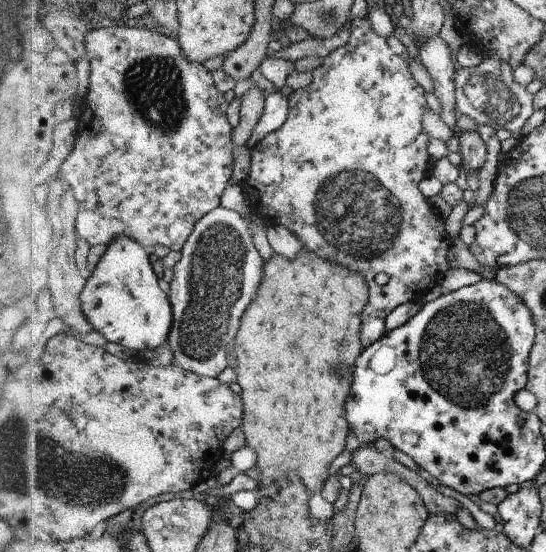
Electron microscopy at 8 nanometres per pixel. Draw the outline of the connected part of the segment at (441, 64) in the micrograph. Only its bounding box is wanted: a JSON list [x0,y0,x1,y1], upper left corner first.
[418,35,458,130]

